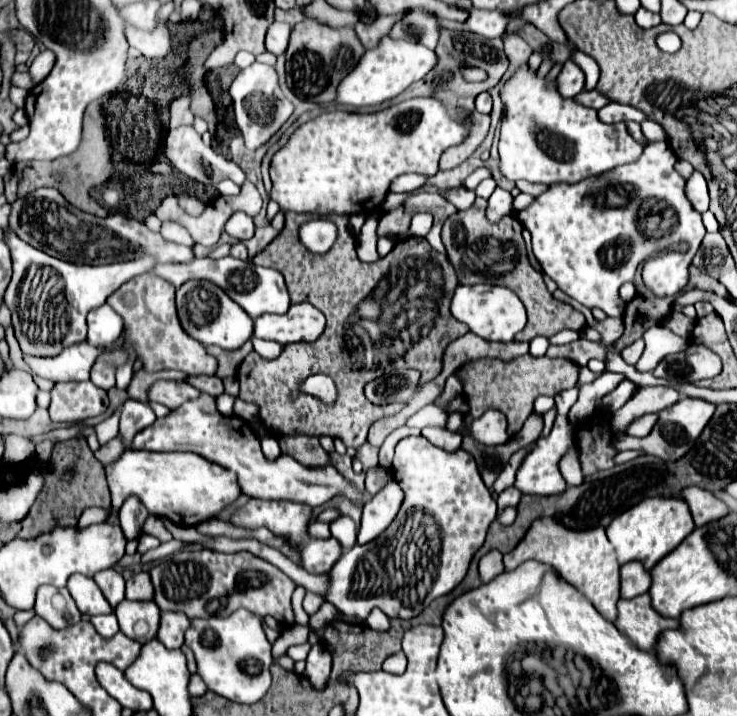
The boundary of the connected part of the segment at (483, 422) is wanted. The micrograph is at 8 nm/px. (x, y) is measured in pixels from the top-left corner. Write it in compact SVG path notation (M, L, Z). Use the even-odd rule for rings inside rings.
M487 410L487 414L483 414L481 418L473 420L471 426L467 426L465 432L471 434L477 442L487 444L487 446L505 444L509 440L507 418L499 410Z

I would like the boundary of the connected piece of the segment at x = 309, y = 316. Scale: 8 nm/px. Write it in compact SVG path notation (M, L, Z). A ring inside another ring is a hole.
M292 304L285 314L263 314L255 320L255 336L263 340L313 342L324 331L324 314L311 304Z

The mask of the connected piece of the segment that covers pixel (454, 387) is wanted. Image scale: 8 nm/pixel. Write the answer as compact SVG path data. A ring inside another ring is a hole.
M449 376L449 378L447 378L447 382L445 382L445 388L443 388L443 392L439 394L439 398L437 398L435 402L437 402L437 406L445 406L447 402L451 402L451 398L459 396L461 392L463 392L461 380L459 380L457 376Z

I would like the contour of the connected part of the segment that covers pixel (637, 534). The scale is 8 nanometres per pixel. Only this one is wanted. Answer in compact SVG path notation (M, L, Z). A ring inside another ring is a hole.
M679 496L671 498L645 498L639 502L639 506L633 506L631 510L625 510L607 526L607 538L615 546L619 564L639 560L647 570L651 570L663 556L667 556L673 548L677 548L685 536L689 536L695 530L691 512L687 502Z

